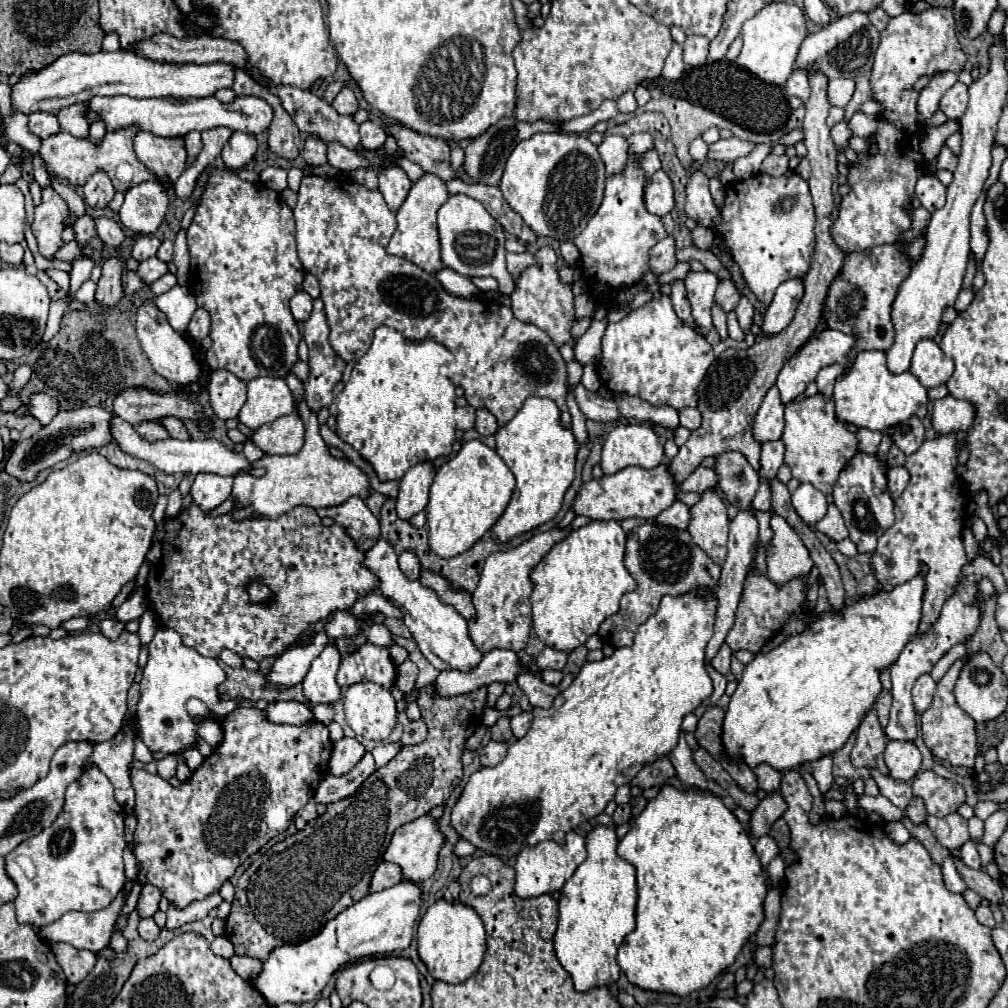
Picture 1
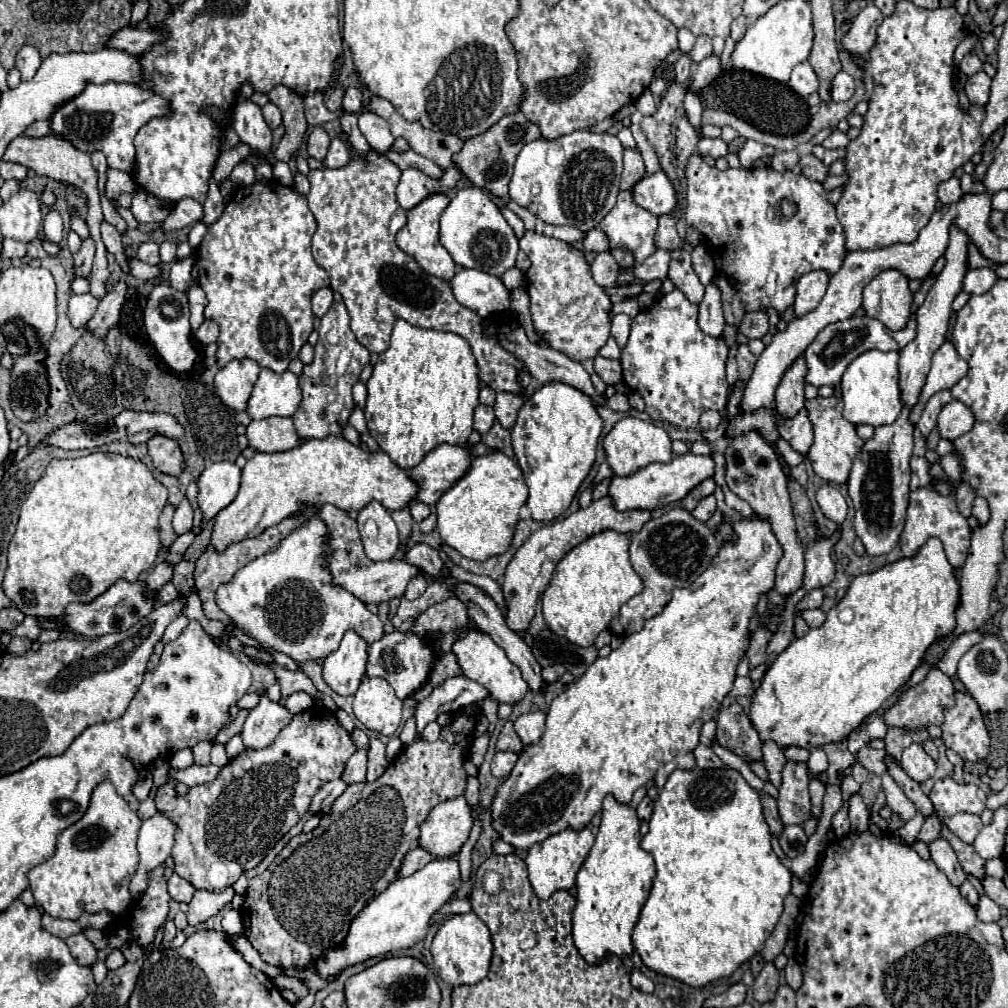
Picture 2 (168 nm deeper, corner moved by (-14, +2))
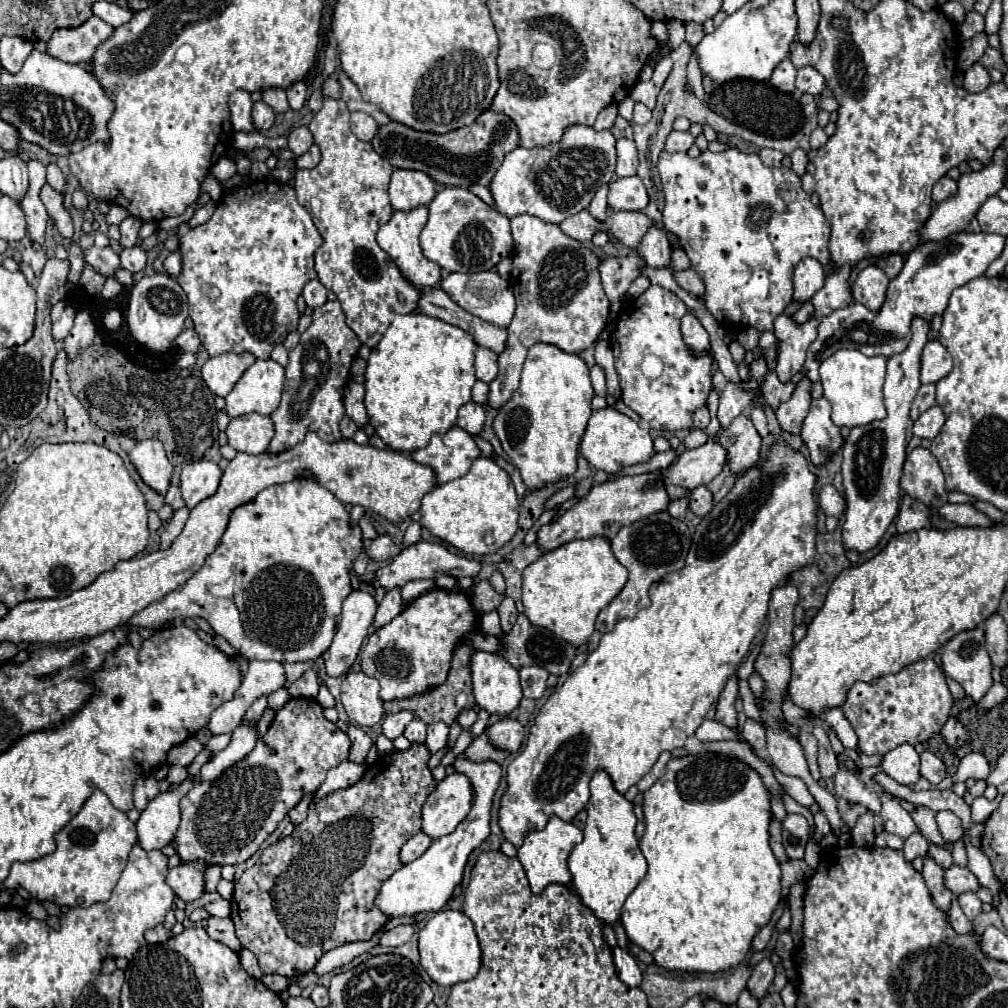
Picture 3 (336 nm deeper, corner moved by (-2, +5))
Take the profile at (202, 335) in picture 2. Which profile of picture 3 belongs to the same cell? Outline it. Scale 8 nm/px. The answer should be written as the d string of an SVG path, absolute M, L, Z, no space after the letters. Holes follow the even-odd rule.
M184 330L176 340L174 340L176 348L180 352L198 352L200 348L200 338L196 334L196 330Z

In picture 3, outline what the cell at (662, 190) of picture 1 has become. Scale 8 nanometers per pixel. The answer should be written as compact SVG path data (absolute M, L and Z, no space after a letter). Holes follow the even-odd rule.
M638 176L618 178L610 182L608 206L612 210L644 210L648 206L648 194Z

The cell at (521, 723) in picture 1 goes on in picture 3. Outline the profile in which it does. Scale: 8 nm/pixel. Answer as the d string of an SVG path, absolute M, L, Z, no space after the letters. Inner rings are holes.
M502 718L490 724L486 730L490 744L504 752L516 752L524 742L524 726L514 718Z

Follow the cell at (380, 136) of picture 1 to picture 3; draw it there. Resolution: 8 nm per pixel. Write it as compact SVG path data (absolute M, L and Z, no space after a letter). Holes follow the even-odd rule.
M354 112L350 118L350 124L352 124L352 132L358 136L358 140L364 140L364 142L370 142L378 130L378 124L374 122L374 118L364 112Z

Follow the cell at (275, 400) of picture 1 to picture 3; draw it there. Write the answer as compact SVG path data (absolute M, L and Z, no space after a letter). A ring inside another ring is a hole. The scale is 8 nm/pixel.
M256 360L224 398L226 412L230 418L238 418L248 412L270 414L280 404L282 386L284 368L274 360Z

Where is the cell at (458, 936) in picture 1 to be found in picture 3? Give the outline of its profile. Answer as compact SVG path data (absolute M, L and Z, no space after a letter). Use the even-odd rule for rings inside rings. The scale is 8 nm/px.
M440 910L426 920L418 932L418 950L422 968L440 986L454 986L456 982L472 980L482 966L482 950L474 932L474 924L460 910Z

